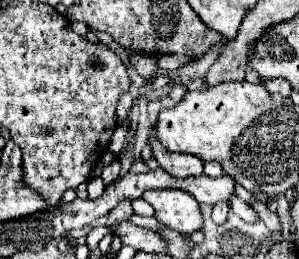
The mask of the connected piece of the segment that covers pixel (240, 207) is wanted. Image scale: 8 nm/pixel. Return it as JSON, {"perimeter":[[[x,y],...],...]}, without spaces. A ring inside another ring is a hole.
{"perimeter":[[[235,198],[235,200],[231,200],[231,210],[237,214],[237,216],[241,216],[245,222],[257,222],[259,218],[257,218],[257,214],[247,206],[247,202],[243,202],[243,200],[239,200],[239,198]]]}

